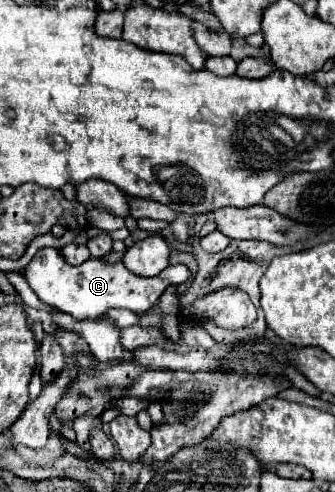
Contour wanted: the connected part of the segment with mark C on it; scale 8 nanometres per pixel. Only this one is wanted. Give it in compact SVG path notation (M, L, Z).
M43 248L31 262L23 268L23 278L39 296L41 302L71 314L75 320L85 318L99 318L107 312L107 308L127 308L135 314L143 314L155 306L167 286L185 282L189 278L189 268L185 264L169 266L155 278L141 278L129 272L121 262L105 264L101 260L89 258L81 266L71 266L63 260L61 250L57 248Z

